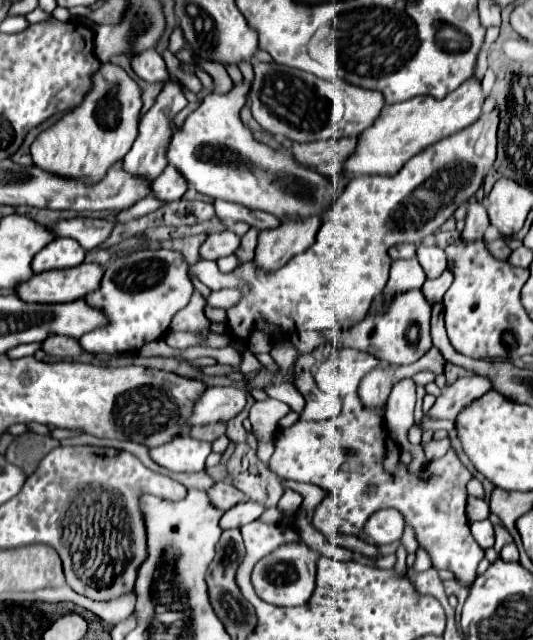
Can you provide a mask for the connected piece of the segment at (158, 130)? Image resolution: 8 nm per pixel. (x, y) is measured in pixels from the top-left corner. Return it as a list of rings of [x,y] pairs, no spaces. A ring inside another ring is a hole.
[[[168,77],[168,81],[164,83],[164,89],[160,91],[156,103],[142,115],[142,121],[140,121],[140,135],[138,139],[134,141],[132,149],[126,153],[124,157],[124,169],[130,171],[130,173],[136,173],[148,181],[156,179],[164,167],[168,165],[168,159],[166,159],[166,149],[168,149],[168,143],[170,143],[170,137],[172,137],[172,117],[182,111],[186,107],[186,97],[182,93],[182,83],[176,79],[176,77]]]

